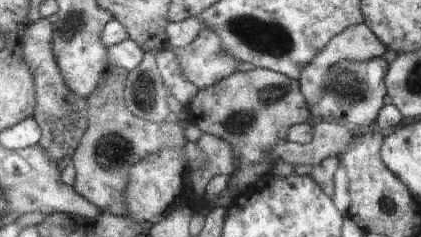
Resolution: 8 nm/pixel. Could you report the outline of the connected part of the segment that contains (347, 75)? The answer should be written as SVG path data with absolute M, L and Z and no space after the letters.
M382 57L369 61L342 59L334 63L325 73L326 80L320 97L308 104L312 119L316 117L323 122L344 122L357 131L373 127L385 104L383 100L387 95L387 86L384 84L384 77L388 73L388 66Z

